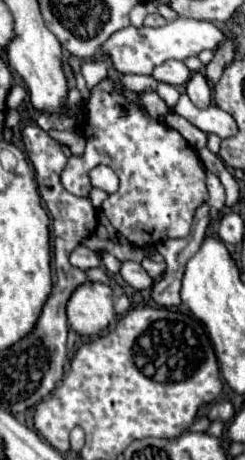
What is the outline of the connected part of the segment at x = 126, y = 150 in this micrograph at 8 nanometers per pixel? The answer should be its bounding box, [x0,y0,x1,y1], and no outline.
[60,77,208,247]

